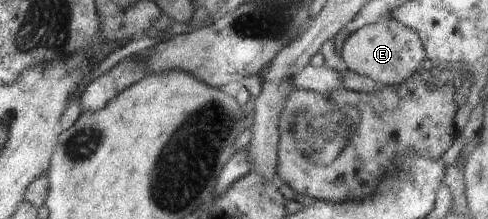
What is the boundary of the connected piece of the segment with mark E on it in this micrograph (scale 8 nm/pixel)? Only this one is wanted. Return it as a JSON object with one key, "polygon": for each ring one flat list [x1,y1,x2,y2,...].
{"polygon":[[389,16,351,33,341,47,340,57,344,69,386,86,403,84,409,78,417,77,421,62,426,60,418,34]]}

